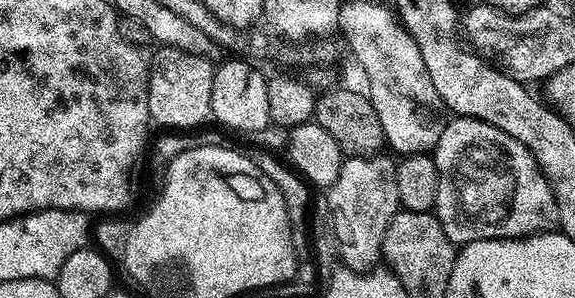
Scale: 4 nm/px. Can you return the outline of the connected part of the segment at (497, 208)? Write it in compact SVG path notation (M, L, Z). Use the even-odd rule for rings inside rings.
M468 116L448 119L433 155L437 166L437 174L439 175L437 178L437 202L433 214L441 222L445 234L452 244L462 246L478 240L513 240L540 232L554 232L559 228L559 211L557 210L557 202L551 189L551 183L543 177L543 171L537 166L530 150L525 146L521 146L521 142L517 142L517 138L509 138L509 134L505 134L505 130L497 130L497 126L489 126L489 122L481 122Z

